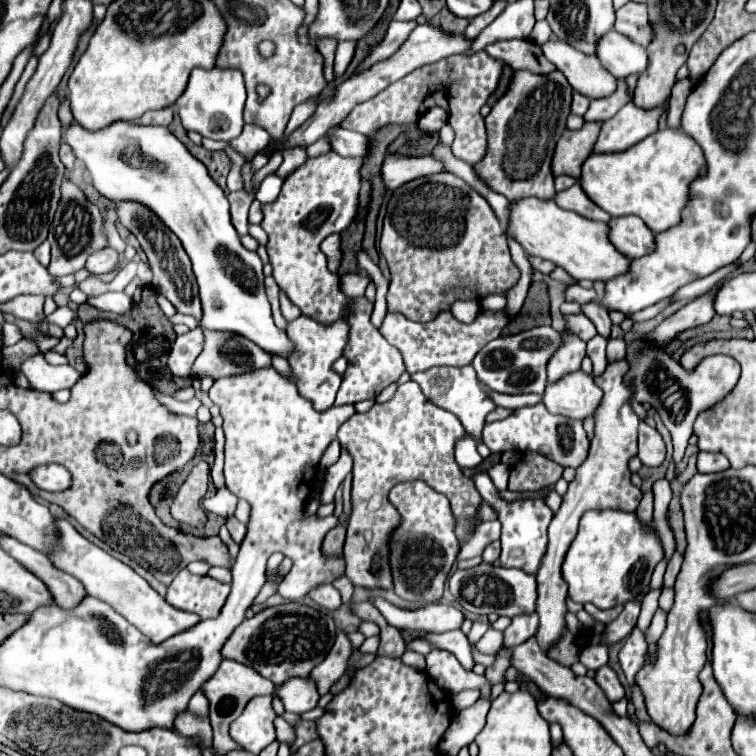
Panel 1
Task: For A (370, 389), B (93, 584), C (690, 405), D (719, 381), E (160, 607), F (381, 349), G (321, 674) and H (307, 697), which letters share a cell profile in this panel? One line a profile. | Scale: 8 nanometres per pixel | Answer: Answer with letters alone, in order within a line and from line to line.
A F
B E
C D
G
H

